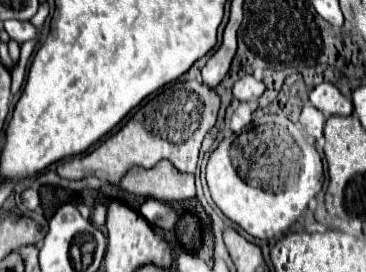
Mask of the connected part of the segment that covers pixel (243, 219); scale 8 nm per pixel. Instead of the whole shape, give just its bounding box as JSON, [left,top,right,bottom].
[207,137,323,239]

